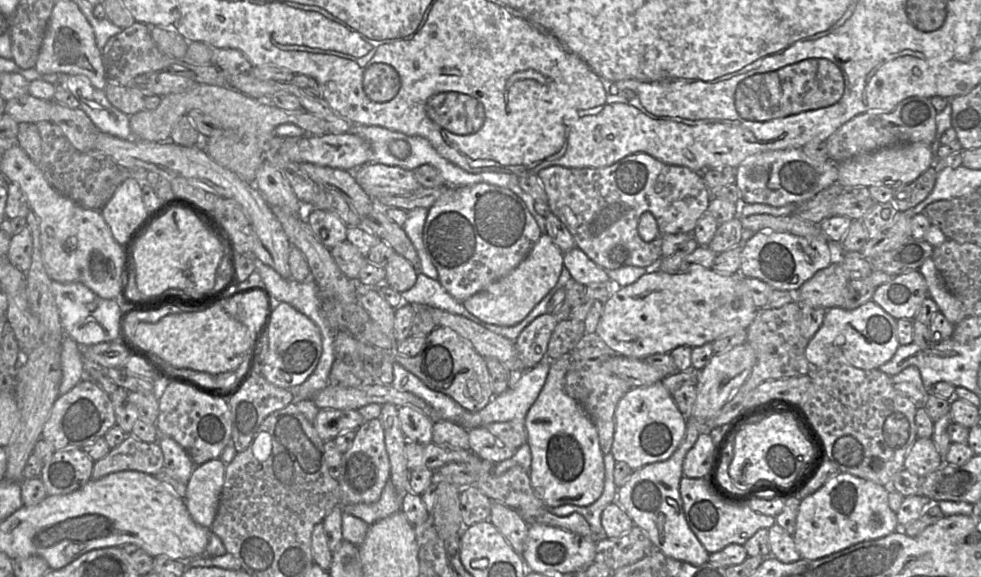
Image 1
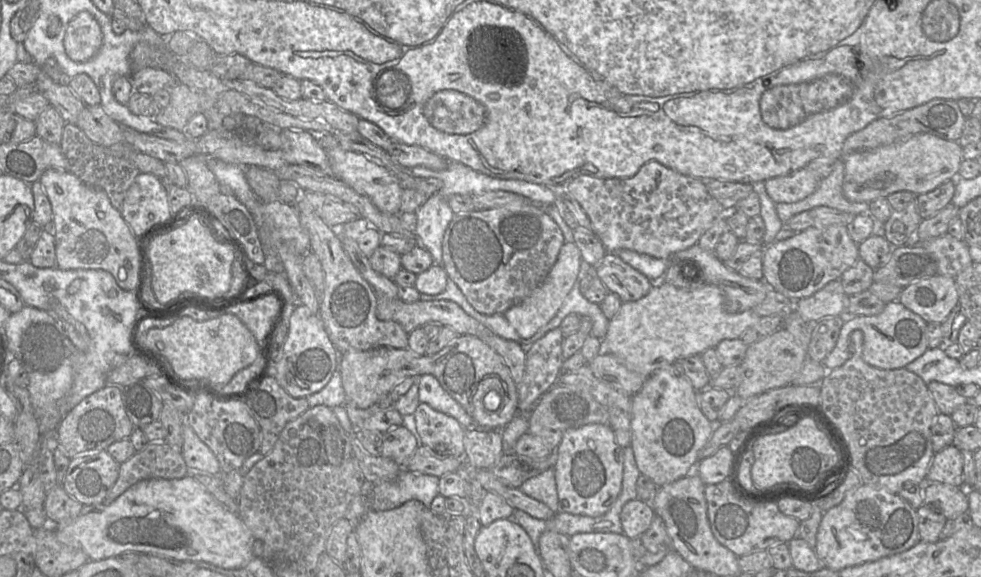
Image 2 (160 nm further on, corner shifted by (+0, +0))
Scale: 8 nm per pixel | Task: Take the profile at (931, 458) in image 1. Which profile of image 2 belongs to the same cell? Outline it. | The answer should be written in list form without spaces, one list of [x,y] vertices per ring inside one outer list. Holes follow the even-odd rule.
[[[955,445],[934,454],[927,480],[964,488],[963,455]]]

